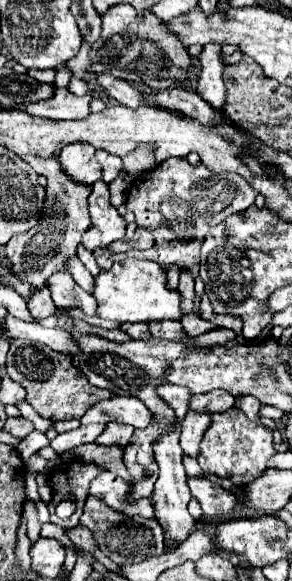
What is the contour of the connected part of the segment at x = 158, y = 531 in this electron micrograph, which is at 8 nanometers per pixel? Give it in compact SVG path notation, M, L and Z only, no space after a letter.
M88 496L82 526L86 526L92 536L96 536L98 548L116 564L134 564L144 562L152 556L160 556L164 552L164 532L156 518L142 518L142 516L126 516L116 510L110 510L102 500Z

